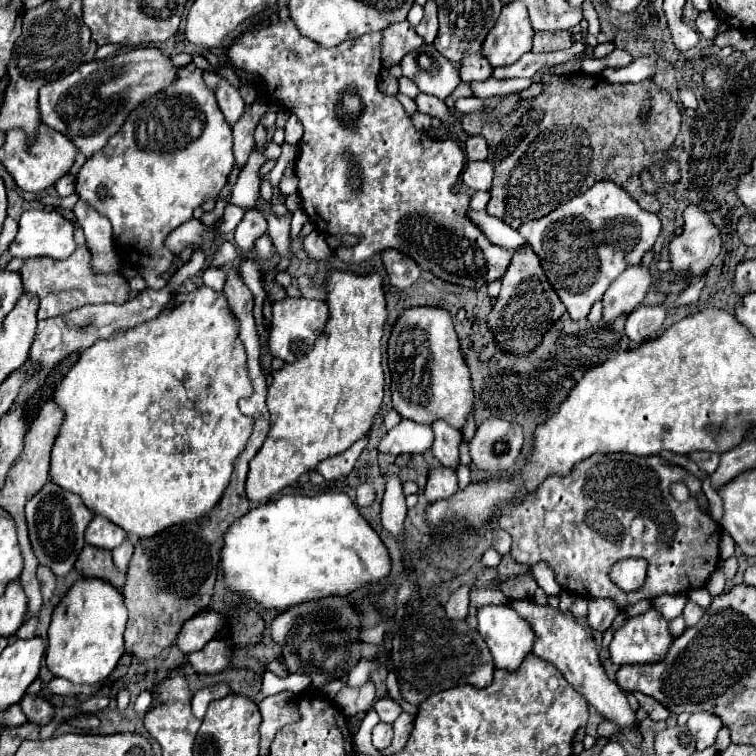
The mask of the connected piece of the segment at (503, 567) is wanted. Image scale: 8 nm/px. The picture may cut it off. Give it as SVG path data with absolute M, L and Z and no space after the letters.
M505 554L503 560L501 560L501 564L497 566L497 578L499 578L501 582L503 582L503 580L509 580L509 578L513 578L513 576L521 576L521 574L525 574L525 572L529 572L529 566L523 566L523 564L515 562L509 554Z

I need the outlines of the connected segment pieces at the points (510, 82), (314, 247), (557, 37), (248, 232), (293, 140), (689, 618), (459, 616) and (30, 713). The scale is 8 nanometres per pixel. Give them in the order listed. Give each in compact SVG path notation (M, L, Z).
M489 78L481 84L471 84L473 92L477 98L487 98L487 96L505 96L511 92L519 92L531 86L531 80L525 78L505 78L505 80L497 80L497 78Z
M313 230L309 236L305 236L303 244L305 244L307 252L311 252L311 260L315 260L315 262L319 262L319 260L325 262L329 258L329 254L331 254L331 250L329 250L329 246L325 242L325 236L319 230Z
M535 32L533 52L553 52L563 46L571 46L571 40L569 32Z
M247 210L243 220L239 222L239 226L235 228L235 244L243 250L243 252L251 252L255 248L257 238L261 238L267 232L267 220L261 212Z
M291 114L289 120L287 120L287 124L285 124L285 142L297 146L299 140L301 140L301 136L303 136L303 126L301 126L299 118Z
M687 600L687 604L685 604L685 610L683 610L683 618L685 618L685 624L687 624L687 628L691 628L691 626L695 626L697 622L699 622L699 618L703 616L703 610L693 602L693 600Z
M465 584L461 588L457 588L451 598L445 604L445 612L449 618L453 620L465 620L469 614L469 594L471 594L473 584Z
M25 696L21 700L21 708L33 724L49 724L55 716L55 708L43 696Z

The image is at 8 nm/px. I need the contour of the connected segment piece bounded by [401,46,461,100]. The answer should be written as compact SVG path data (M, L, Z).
M433 46L427 48L427 70L419 66L419 56L425 52L425 48L419 48L415 52L409 52L401 60L403 76L411 78L421 92L437 96L439 100L445 100L453 94L453 90L461 84L459 70L441 56Z

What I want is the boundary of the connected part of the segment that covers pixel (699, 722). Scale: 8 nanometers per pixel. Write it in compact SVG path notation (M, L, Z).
M711 712L691 714L691 718L687 722L687 728L689 728L691 736L697 742L697 750L705 750L705 748L713 746L721 726L723 726L721 720L715 714L711 714Z

